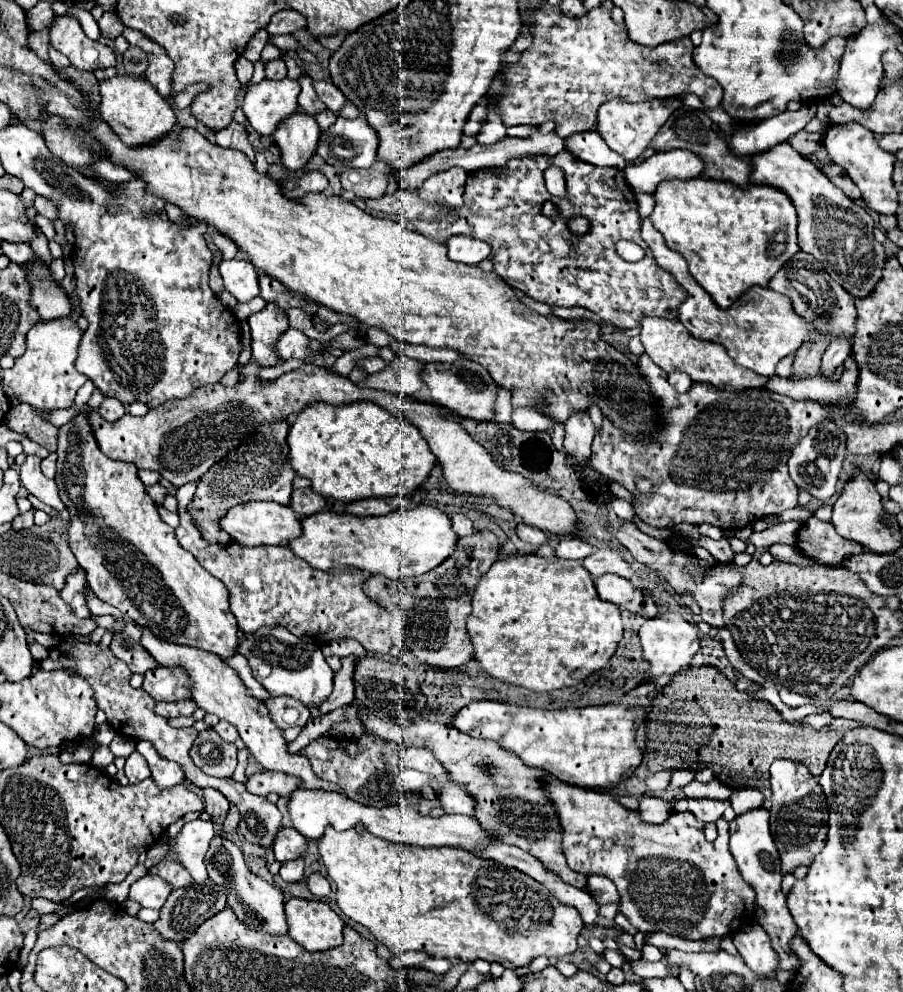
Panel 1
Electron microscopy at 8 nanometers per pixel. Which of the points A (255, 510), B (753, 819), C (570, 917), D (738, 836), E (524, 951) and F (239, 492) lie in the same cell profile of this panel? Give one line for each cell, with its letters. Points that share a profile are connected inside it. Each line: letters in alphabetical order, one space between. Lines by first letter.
A
B D
C E
F

